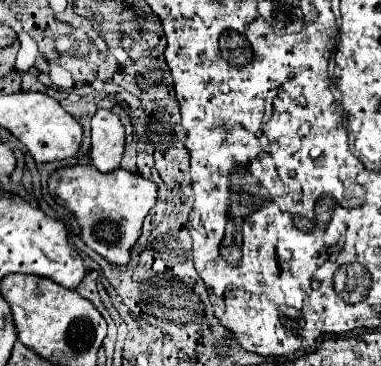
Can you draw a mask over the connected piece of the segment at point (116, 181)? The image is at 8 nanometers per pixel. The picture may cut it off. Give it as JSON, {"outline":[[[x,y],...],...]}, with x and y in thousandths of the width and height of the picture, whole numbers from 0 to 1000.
{"outline":[[[199,448],[142,464],[126,492],[126,525],[194,579],[215,623],[220,667],[289,721],[331,721],[341,710],[341,678],[362,656],[373,607],[409,552],[404,497],[325,459],[268,475],[252,470],[241,448]]]}

